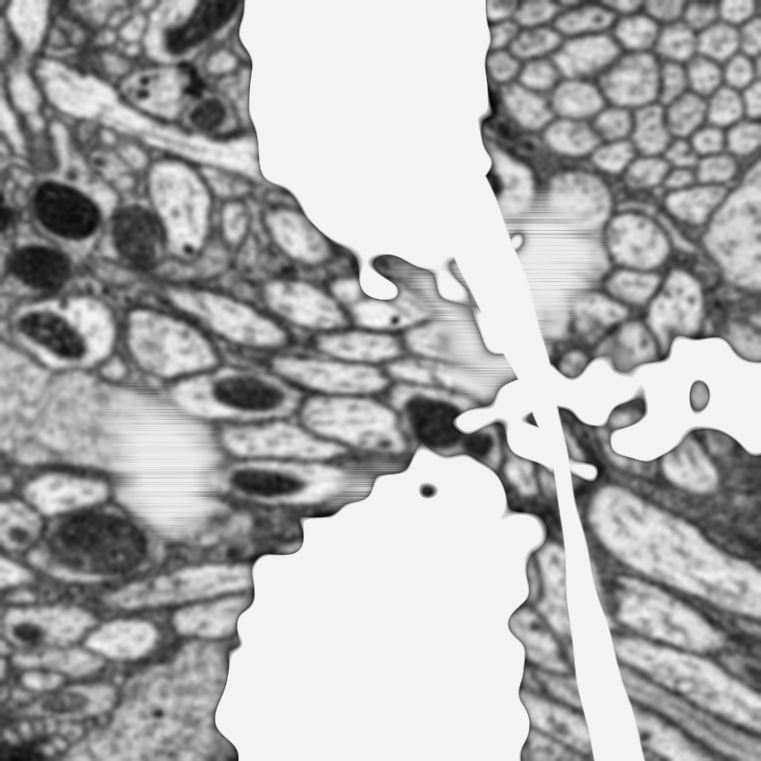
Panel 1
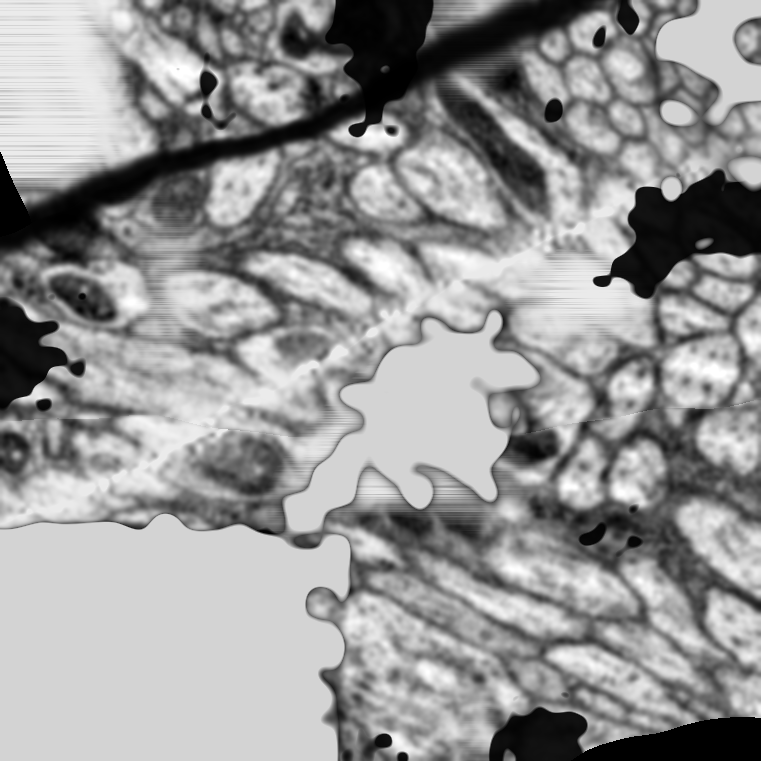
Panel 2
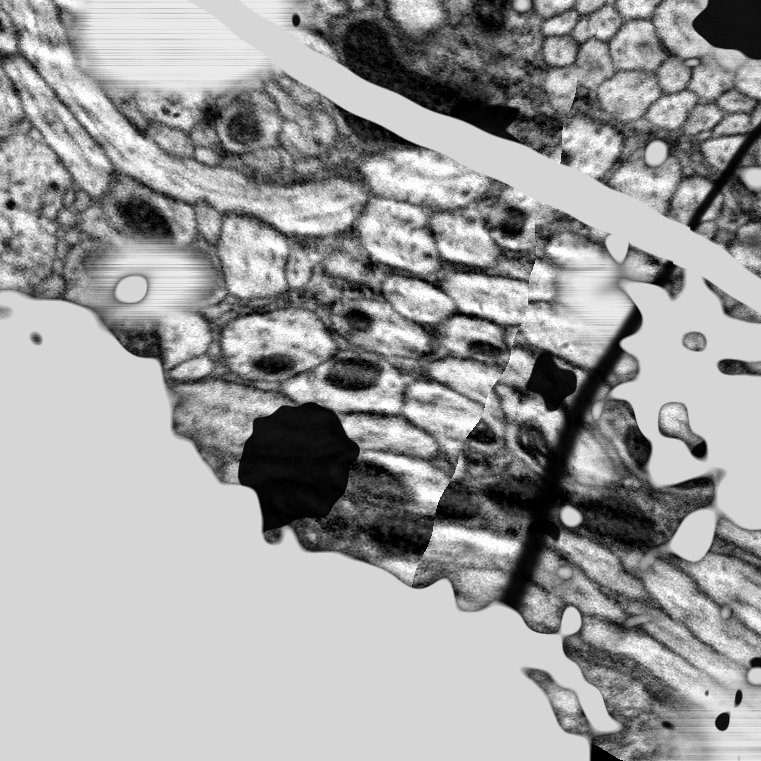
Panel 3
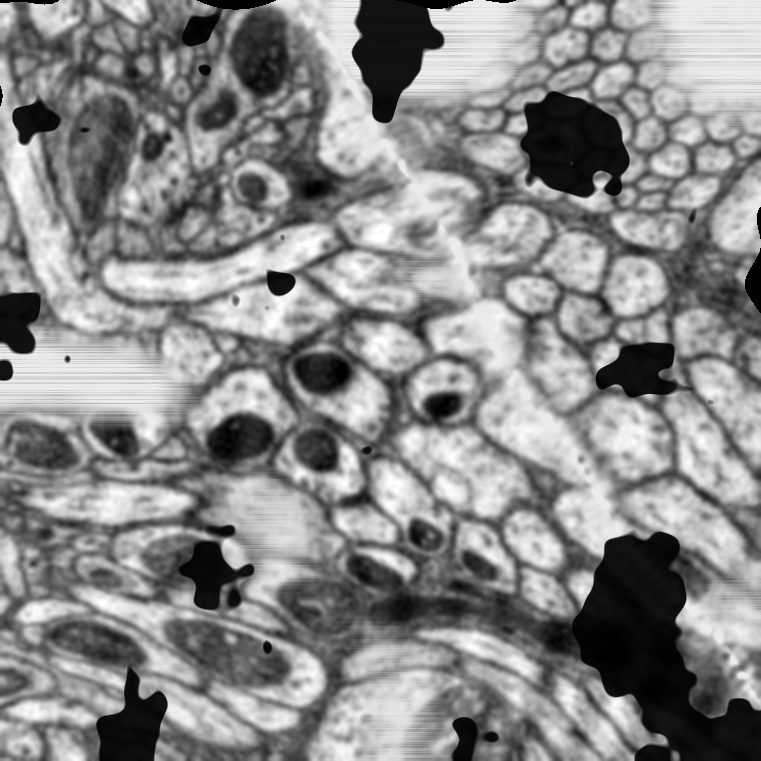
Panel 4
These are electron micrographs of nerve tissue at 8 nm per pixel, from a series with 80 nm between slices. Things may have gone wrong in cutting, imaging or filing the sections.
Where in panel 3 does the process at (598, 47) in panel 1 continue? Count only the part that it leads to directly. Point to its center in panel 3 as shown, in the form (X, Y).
(637, 2)

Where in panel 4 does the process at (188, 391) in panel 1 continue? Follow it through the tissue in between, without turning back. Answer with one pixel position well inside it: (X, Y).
(330, 468)

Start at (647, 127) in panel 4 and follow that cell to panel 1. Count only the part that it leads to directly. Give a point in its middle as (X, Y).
(687, 113)

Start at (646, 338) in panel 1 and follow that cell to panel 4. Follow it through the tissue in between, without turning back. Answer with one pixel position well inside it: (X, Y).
(634, 440)

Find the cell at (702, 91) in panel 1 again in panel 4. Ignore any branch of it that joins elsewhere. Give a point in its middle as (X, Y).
(668, 103)

